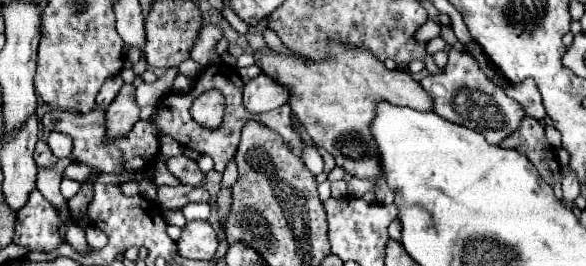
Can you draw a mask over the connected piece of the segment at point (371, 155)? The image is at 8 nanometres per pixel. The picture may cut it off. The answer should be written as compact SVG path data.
M331 43L329 51L331 51L331 59L313 61L313 63L305 61L299 55L297 57L281 57L277 53L275 55L273 53L261 53L261 71L265 75L269 75L271 79L293 89L289 105L291 105L293 115L301 123L301 127L309 133L309 137L319 147L329 151L333 155L335 163L345 169L345 173L349 173L357 179L373 179L377 183L375 185L375 197L379 203L393 203L395 191L383 179L379 149L377 149L377 143L369 131L369 125L373 123L373 119L377 115L377 103L387 101L391 105L403 105L403 107L411 107L417 111L433 111L433 107L431 107L433 99L427 95L427 91L423 91L419 81L415 81L407 71L385 69L385 65L381 61L377 61L373 55L369 55L369 51L347 49L345 45L339 45L339 43Z

